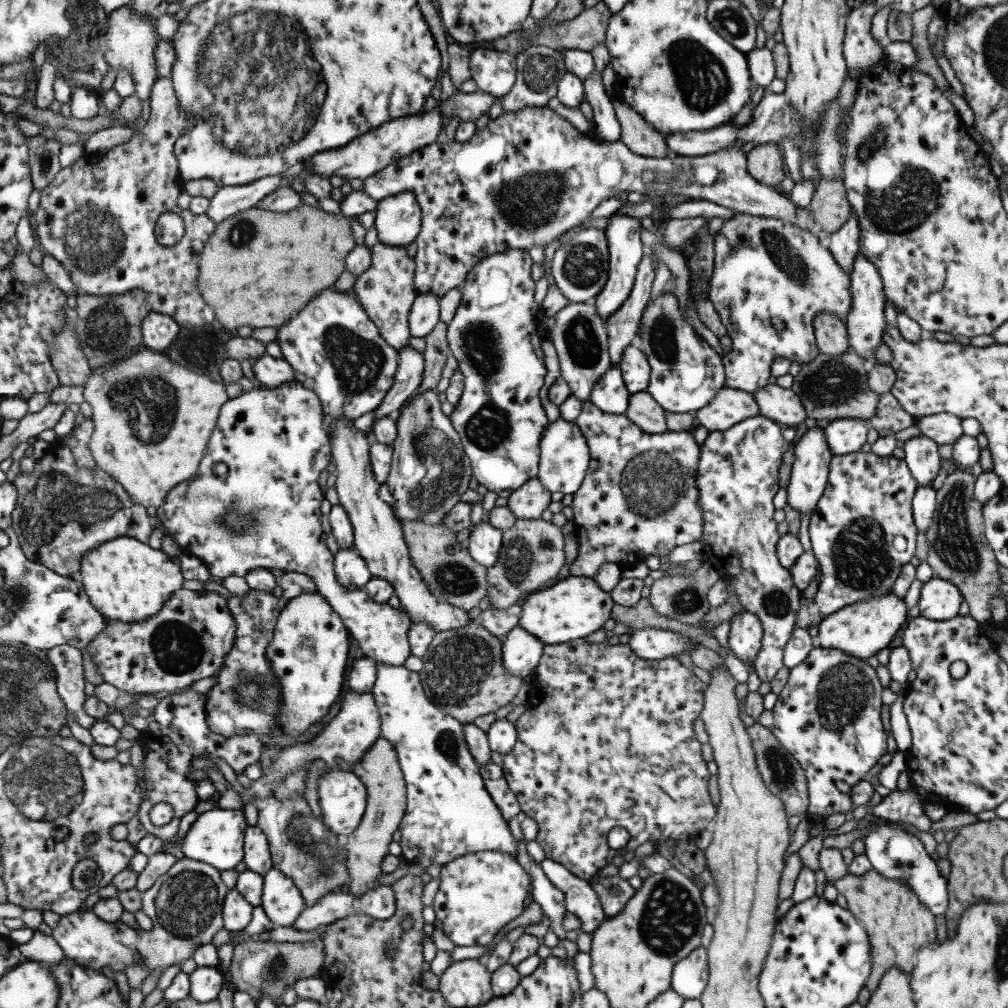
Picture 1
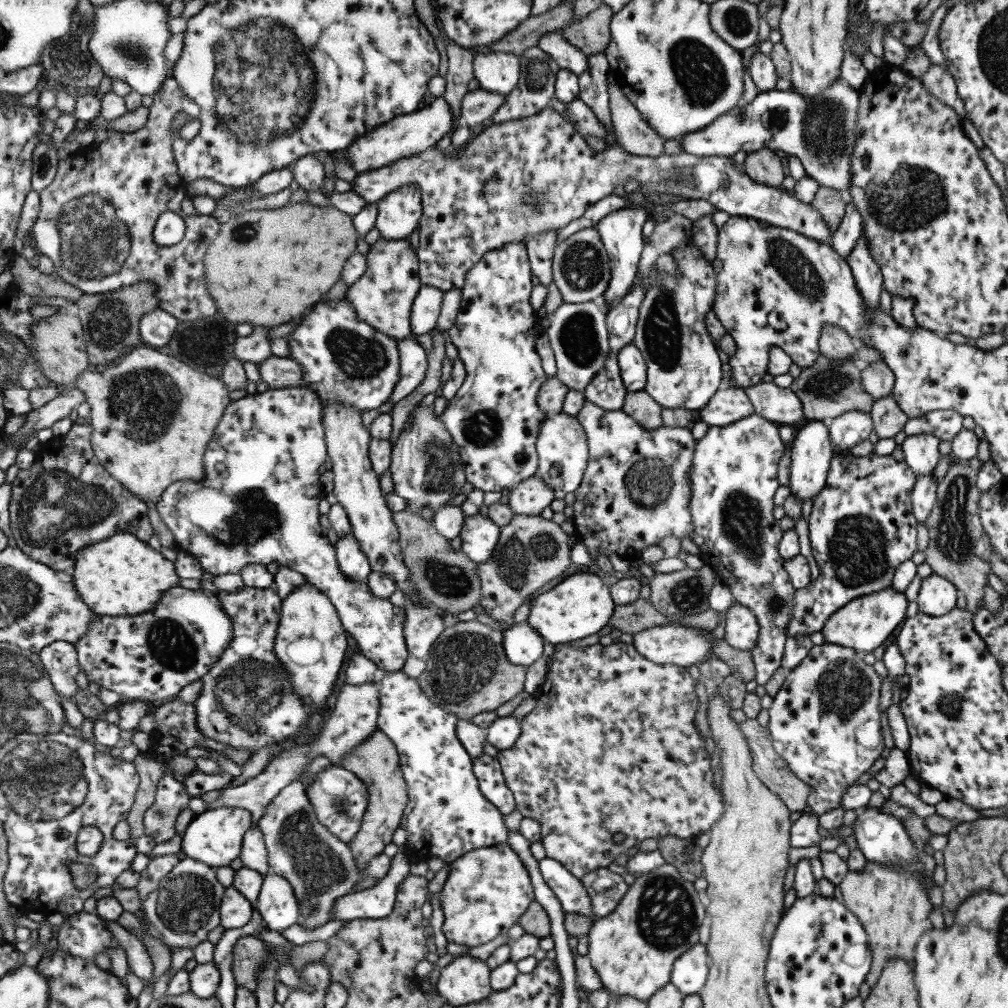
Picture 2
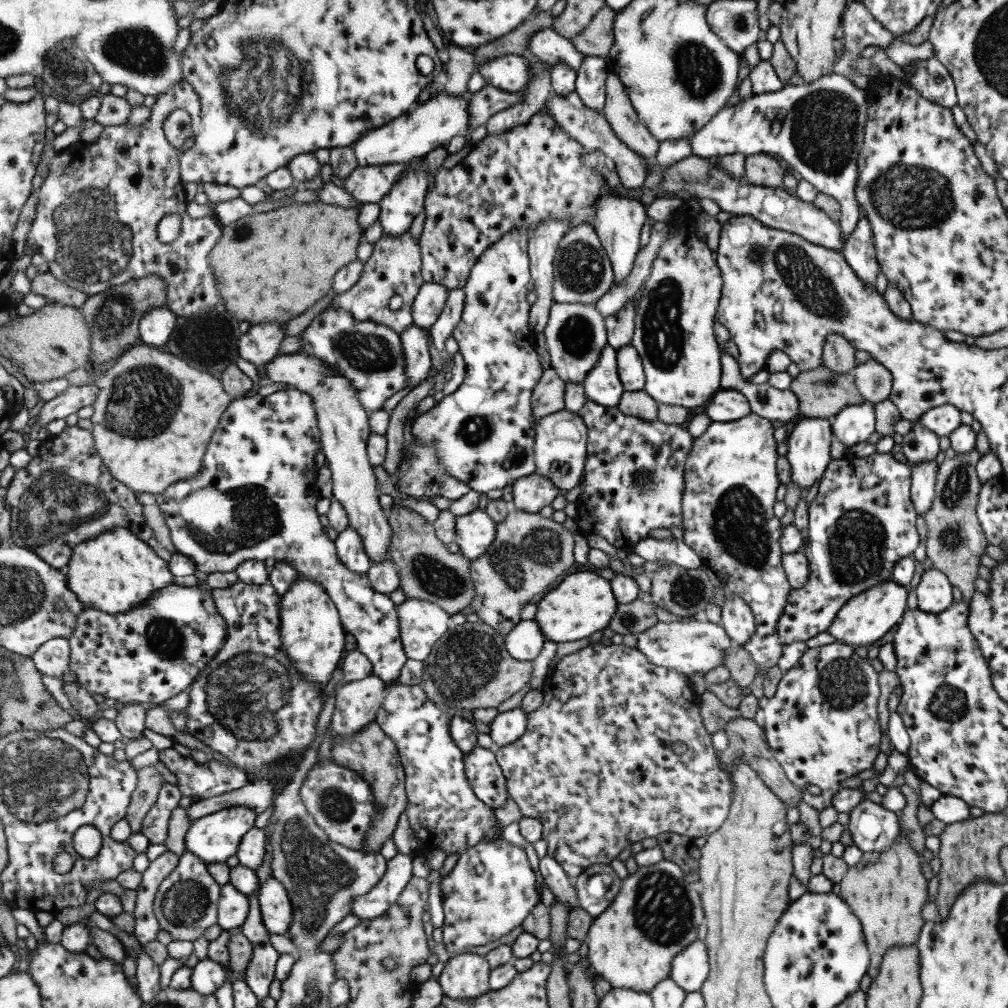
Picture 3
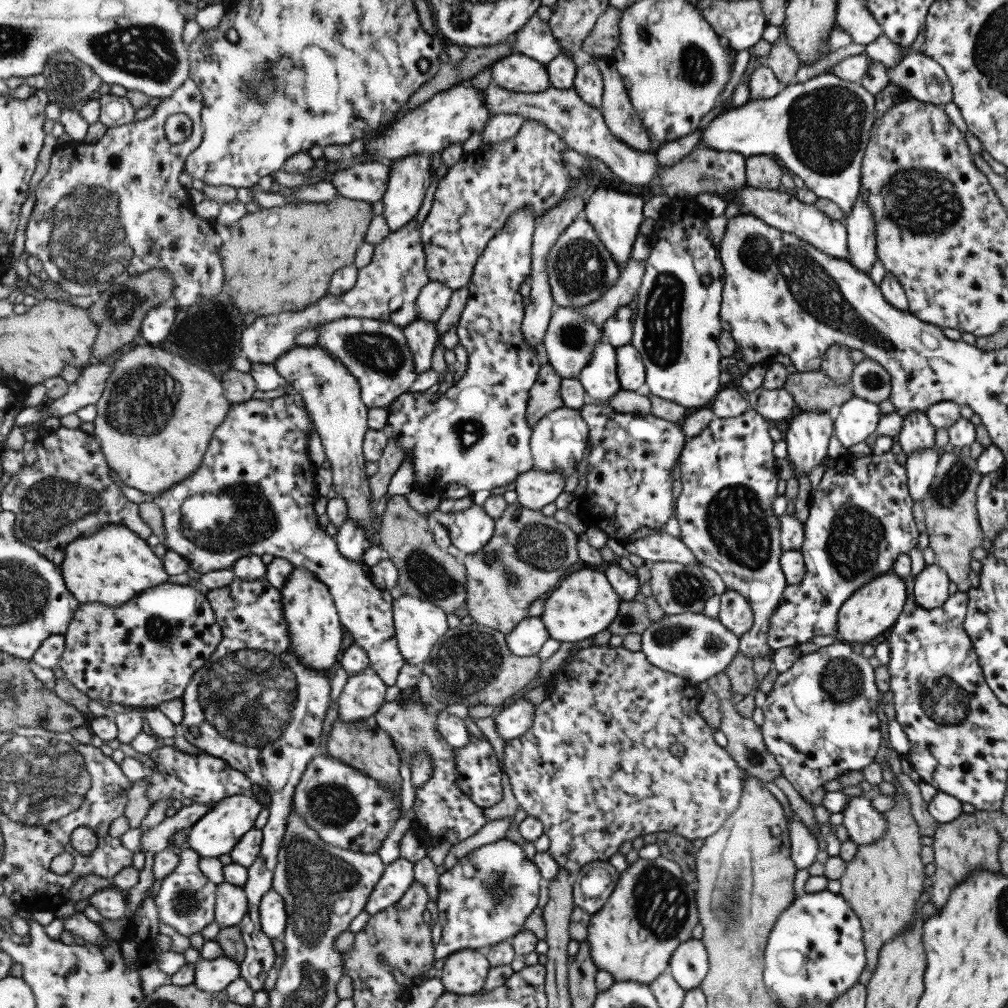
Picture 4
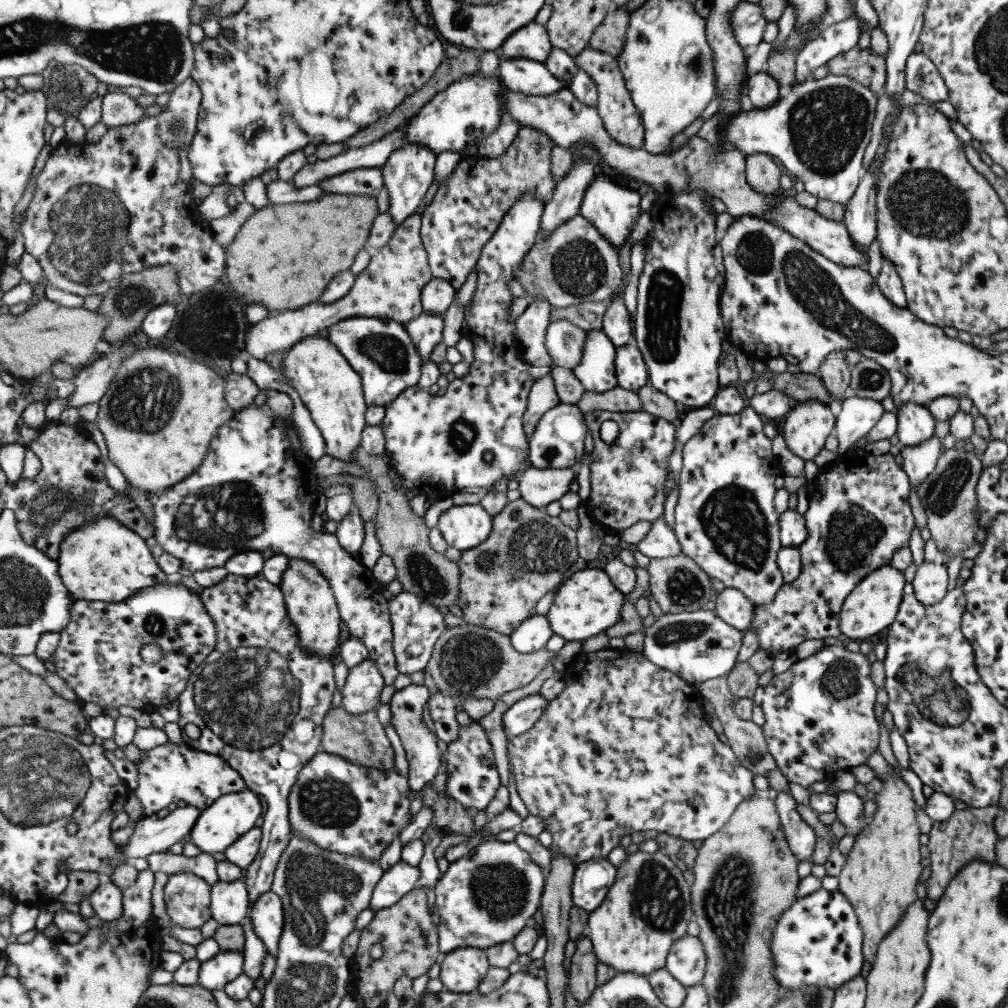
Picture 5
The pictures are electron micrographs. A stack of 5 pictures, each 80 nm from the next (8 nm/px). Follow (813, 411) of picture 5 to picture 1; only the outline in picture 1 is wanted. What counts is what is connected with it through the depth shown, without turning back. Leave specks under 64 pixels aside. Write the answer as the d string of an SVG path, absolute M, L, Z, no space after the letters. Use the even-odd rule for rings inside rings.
M808 428L793 446L793 463L785 490L786 504L798 510L800 516L810 514L826 485L828 464L832 458L821 428Z

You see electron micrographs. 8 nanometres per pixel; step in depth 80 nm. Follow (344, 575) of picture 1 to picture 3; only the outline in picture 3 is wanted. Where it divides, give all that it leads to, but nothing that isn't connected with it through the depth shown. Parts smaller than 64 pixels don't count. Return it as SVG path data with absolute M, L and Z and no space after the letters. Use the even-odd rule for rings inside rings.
M349 526L343 532L338 533L335 539L340 559L349 570L361 574L368 573L373 565L370 554L366 551L361 533Z

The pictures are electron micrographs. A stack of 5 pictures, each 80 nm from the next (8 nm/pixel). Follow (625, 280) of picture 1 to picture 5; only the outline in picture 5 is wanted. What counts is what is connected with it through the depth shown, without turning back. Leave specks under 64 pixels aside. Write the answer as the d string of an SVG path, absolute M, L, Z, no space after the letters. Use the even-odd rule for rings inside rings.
M602 173L595 176L583 193L578 215L593 225L598 230L597 232L609 242L609 246L615 246L615 250L619 252L628 239L629 231L627 231L627 228L635 223L642 213L639 203L640 196L637 192L614 183L607 175Z

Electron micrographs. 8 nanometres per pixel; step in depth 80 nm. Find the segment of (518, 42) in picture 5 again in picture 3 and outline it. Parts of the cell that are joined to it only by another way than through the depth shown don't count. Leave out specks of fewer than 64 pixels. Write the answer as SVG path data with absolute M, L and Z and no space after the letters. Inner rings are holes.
M540 28L533 32L528 38L526 50L528 54L536 55L541 62L547 64L567 63L575 72L585 57L569 40L559 36L552 28Z

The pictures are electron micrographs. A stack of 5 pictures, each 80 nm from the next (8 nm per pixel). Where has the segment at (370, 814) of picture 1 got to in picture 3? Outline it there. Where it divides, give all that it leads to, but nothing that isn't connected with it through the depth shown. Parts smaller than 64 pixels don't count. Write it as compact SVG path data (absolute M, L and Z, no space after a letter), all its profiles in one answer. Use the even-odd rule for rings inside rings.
M375 721L367 729L351 738L339 739L331 748L332 760L337 761L351 770L357 771L372 787L377 800L378 813L368 830L368 842L364 846L366 853L379 853L385 841L388 841L397 822L403 814L403 810L408 808L408 790L406 787L405 767L403 766L400 751L396 742L391 739Z

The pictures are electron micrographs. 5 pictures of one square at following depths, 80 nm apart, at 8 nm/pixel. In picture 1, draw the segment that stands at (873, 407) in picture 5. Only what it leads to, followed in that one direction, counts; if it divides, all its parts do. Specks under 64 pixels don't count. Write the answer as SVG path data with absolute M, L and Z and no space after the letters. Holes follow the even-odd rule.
M840 418L822 424L827 448L832 456L860 451L867 434L867 422L858 418Z

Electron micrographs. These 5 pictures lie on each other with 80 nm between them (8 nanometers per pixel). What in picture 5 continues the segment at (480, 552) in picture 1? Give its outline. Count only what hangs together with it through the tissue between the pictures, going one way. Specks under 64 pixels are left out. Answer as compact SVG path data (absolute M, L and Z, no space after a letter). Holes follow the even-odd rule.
M480 502L453 505L440 515L437 527L449 546L462 552L488 540L493 532L494 517Z

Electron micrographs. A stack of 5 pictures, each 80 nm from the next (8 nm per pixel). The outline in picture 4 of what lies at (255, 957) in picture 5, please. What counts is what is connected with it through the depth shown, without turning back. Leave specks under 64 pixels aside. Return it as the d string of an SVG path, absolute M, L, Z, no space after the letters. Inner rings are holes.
M266 576L251 582L236 577L227 586L209 590L206 595L212 603L216 621L220 623L224 637L206 667L197 670L194 680L183 694L185 714L180 729L186 740L201 752L226 760L233 768L244 772L255 787L263 788L271 795L269 818L262 828L264 841L260 856L248 868L249 878L244 886L248 894L248 914L239 924L247 947L246 957L241 962L242 977L255 992L265 991L266 978L269 970L275 966L277 952L273 948L272 939L265 934L261 926L260 904L274 885L274 874L287 832L288 818L294 806L296 788L309 763L320 754L323 722L331 705L333 688L329 672L305 666L303 662L299 662L297 654L289 650L292 648L292 636L288 620L285 618L284 595ZM190 727L197 728L198 736L189 732Z

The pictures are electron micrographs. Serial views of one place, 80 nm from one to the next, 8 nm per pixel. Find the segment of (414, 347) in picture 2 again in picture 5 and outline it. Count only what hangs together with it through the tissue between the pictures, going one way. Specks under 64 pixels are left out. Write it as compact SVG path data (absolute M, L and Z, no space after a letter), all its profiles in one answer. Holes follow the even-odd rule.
M423 312L418 318L406 324L413 342L416 343L419 352L423 355L424 362L430 361L431 352L443 340L443 336L441 336L441 332L445 328L443 319L444 316L439 316L439 314Z

